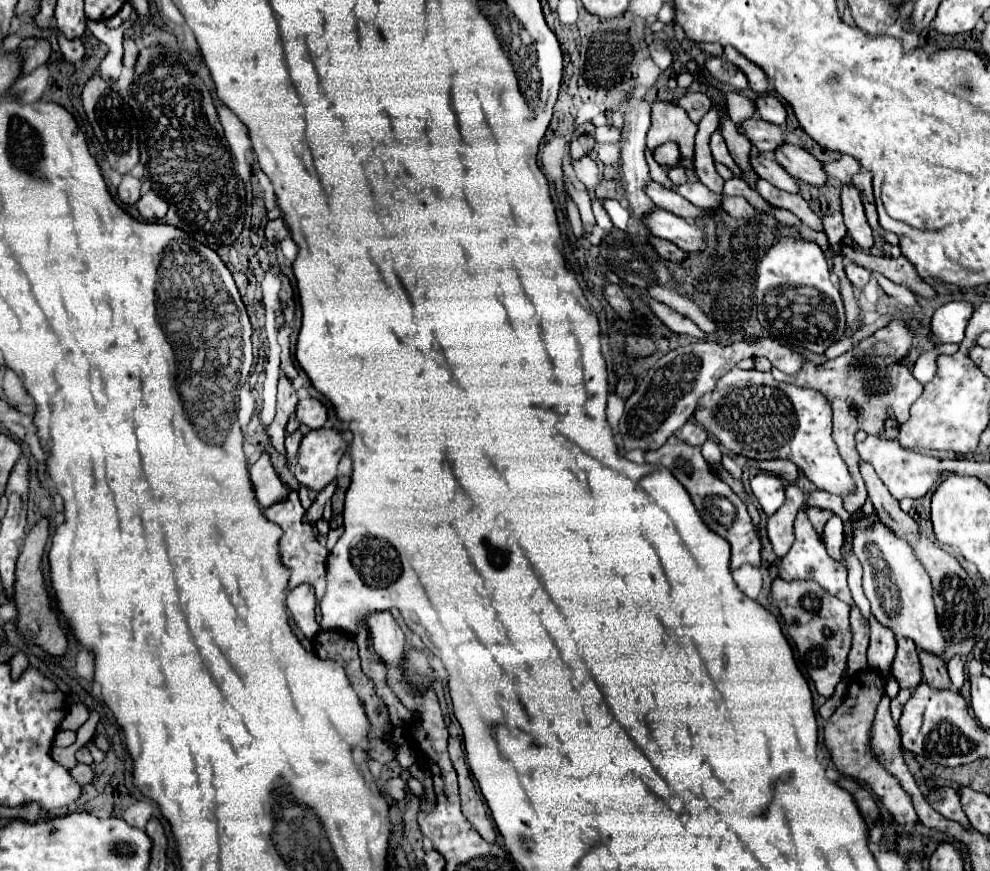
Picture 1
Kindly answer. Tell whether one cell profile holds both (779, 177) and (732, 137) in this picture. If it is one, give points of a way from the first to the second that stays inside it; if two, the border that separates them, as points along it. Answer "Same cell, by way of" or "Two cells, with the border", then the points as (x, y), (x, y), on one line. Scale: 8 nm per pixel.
Two cells, with the border (753, 151), (749, 155), (749, 163), (752, 167), (752, 170), (760, 178)

